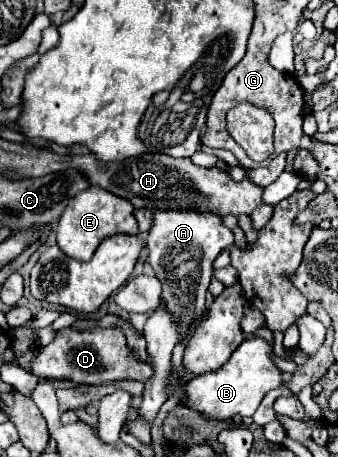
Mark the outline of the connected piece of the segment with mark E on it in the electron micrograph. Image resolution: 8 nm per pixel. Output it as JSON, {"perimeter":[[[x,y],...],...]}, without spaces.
{"perimeter":[[[91,185],[89,189],[77,193],[69,205],[65,207],[65,211],[59,217],[57,223],[57,245],[59,249],[73,259],[79,261],[89,261],[97,249],[97,245],[107,237],[107,235],[115,235],[115,233],[129,233],[129,235],[137,235],[139,227],[133,215],[133,205],[127,199],[121,199],[97,185]]]}

